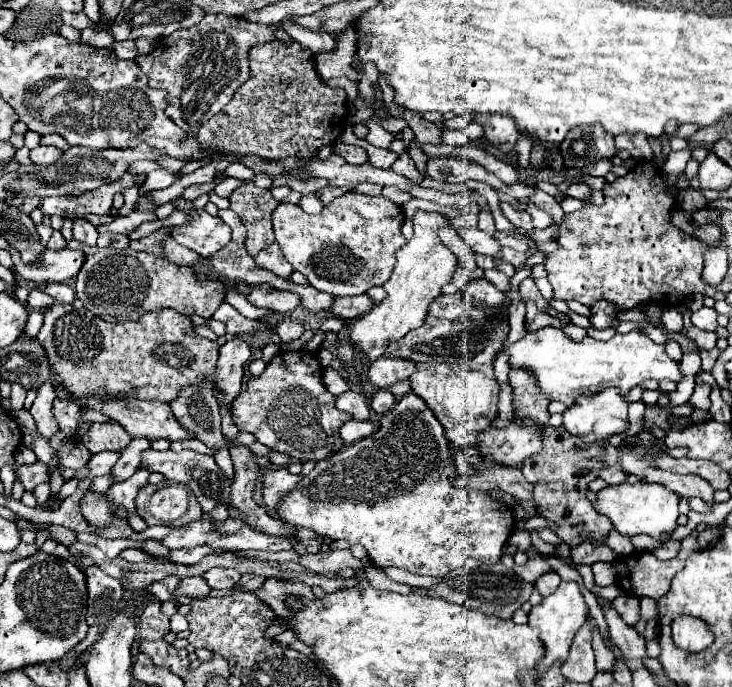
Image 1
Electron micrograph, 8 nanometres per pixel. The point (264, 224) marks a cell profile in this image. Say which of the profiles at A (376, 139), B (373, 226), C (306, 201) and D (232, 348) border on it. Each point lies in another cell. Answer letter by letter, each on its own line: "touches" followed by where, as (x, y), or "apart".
A: apart
B: touches (272, 223)
C: apart
D: apart

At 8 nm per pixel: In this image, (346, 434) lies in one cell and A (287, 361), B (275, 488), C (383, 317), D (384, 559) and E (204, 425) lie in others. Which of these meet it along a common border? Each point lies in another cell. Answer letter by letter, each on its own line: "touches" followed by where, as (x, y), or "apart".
A: touches (339, 428)
B: apart
C: apart
D: touches (364, 437)
E: apart

